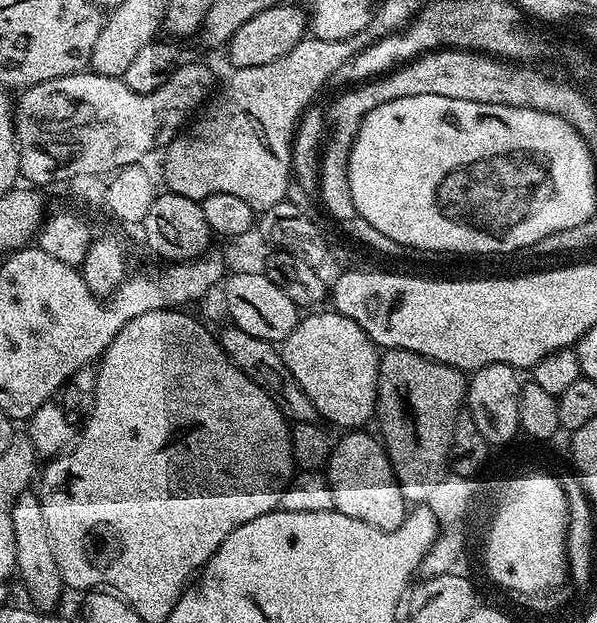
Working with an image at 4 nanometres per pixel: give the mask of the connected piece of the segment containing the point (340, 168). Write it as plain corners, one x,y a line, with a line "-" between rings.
434,50
426,52
412,62
406,62
388,74
371,78
367,82
345,88
333,102
327,118
333,121
333,127
328,127
327,137
323,142
321,155
321,184
319,199
325,205
325,210
341,224
350,220
355,214
347,168
349,153
353,141
361,127
361,121
379,104
391,104
391,100
403,100
403,96
451,96
451,100
475,100
479,104
511,104
515,102
533,102
531,108
542,110
545,102
569,102
569,84
552,82
544,78
529,64
518,64
504,58
478,54
472,50

